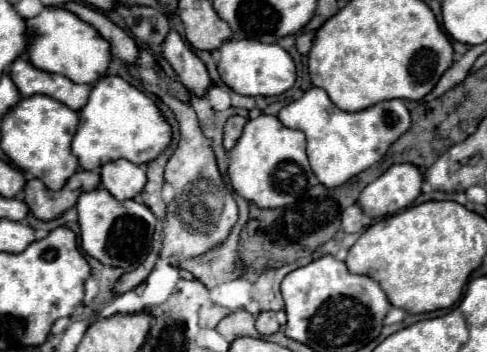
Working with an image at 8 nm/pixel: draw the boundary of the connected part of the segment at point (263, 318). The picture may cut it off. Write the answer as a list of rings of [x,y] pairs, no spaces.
[[[263,311],[257,317],[257,331],[261,335],[273,335],[279,331],[279,323],[275,319],[275,311]]]

